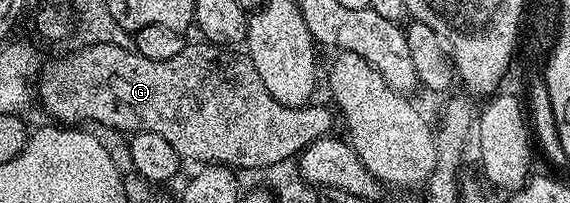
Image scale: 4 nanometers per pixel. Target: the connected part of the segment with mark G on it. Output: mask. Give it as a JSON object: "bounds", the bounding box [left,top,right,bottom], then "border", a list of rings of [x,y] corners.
{"bounds":[36,40,335,172],"border":[[[198,40],[198,43],[188,44],[180,52],[180,56],[172,56],[172,60],[148,60],[148,56],[140,56],[138,51],[125,50],[124,48],[116,48],[112,44],[96,44],[95,46],[82,46],[78,48],[75,54],[70,54],[67,58],[58,58],[50,67],[41,71],[40,77],[36,82],[36,98],[42,101],[42,106],[51,114],[53,121],[58,124],[90,124],[86,122],[99,122],[102,126],[111,126],[114,130],[130,130],[129,132],[152,132],[156,136],[164,136],[164,140],[168,140],[168,144],[172,144],[172,148],[176,148],[176,152],[187,163],[198,162],[197,164],[217,164],[219,166],[228,166],[235,171],[255,170],[261,172],[266,170],[272,164],[280,164],[297,159],[298,155],[312,145],[316,140],[327,137],[331,133],[330,130],[334,126],[335,115],[332,113],[331,107],[314,106],[315,104],[307,104],[304,106],[285,106],[280,104],[280,100],[276,100],[268,92],[268,88],[264,88],[264,80],[260,80],[260,72],[256,72],[256,68],[250,63],[249,57],[243,56],[241,53],[231,52],[229,49],[221,46],[215,46],[205,40]]]}

